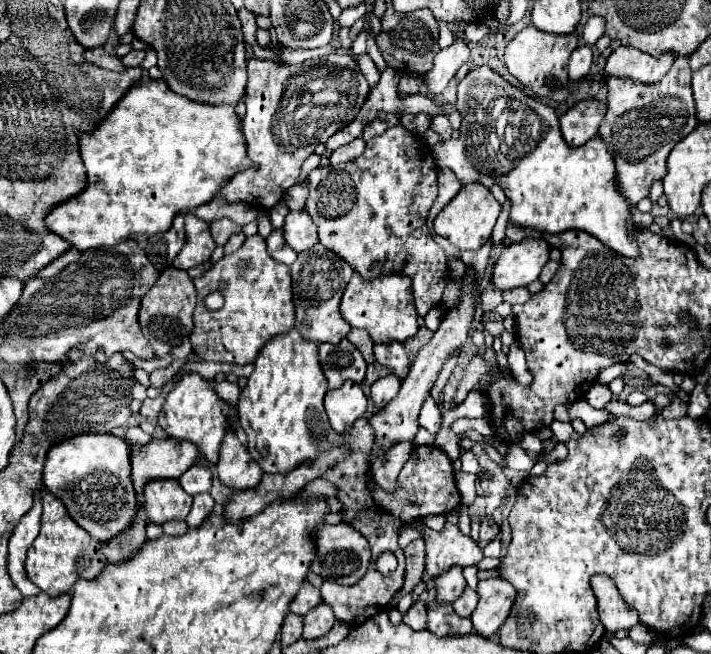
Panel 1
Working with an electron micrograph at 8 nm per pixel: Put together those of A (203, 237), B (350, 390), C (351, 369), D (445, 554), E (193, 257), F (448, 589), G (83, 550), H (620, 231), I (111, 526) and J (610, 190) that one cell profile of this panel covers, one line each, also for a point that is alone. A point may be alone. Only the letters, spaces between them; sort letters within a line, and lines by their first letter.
A E
B
C
D
F
G
H J
I

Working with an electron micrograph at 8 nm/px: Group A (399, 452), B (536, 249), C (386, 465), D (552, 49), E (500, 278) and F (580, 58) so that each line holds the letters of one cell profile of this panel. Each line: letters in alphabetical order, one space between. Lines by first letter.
A C
B E
D
F

